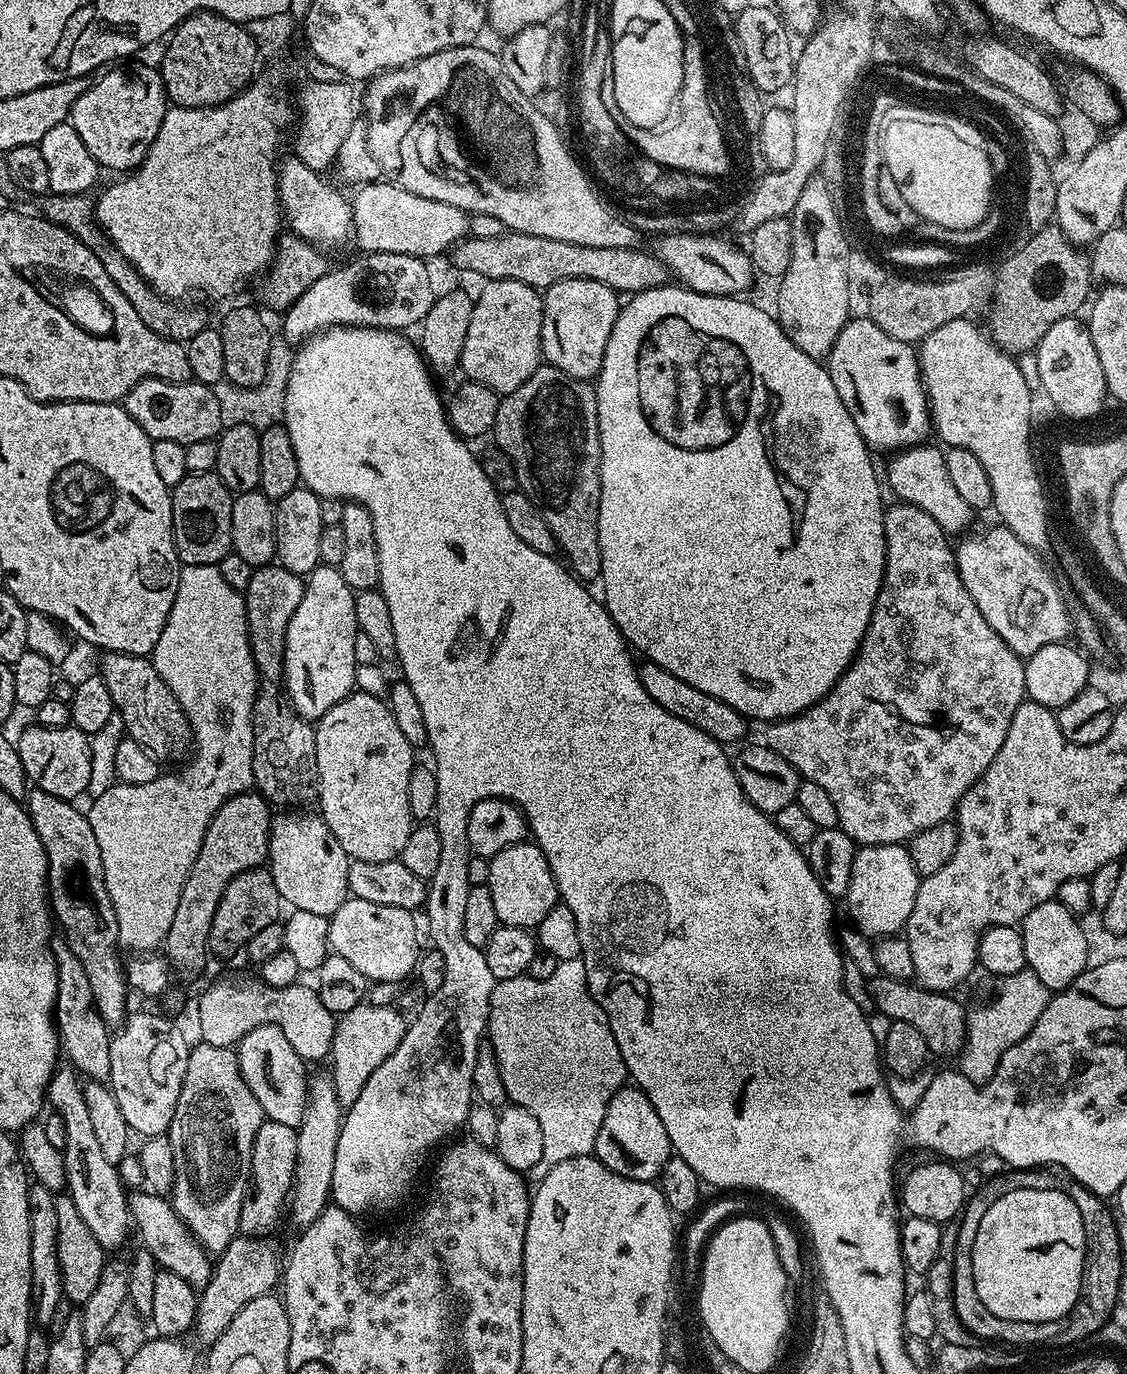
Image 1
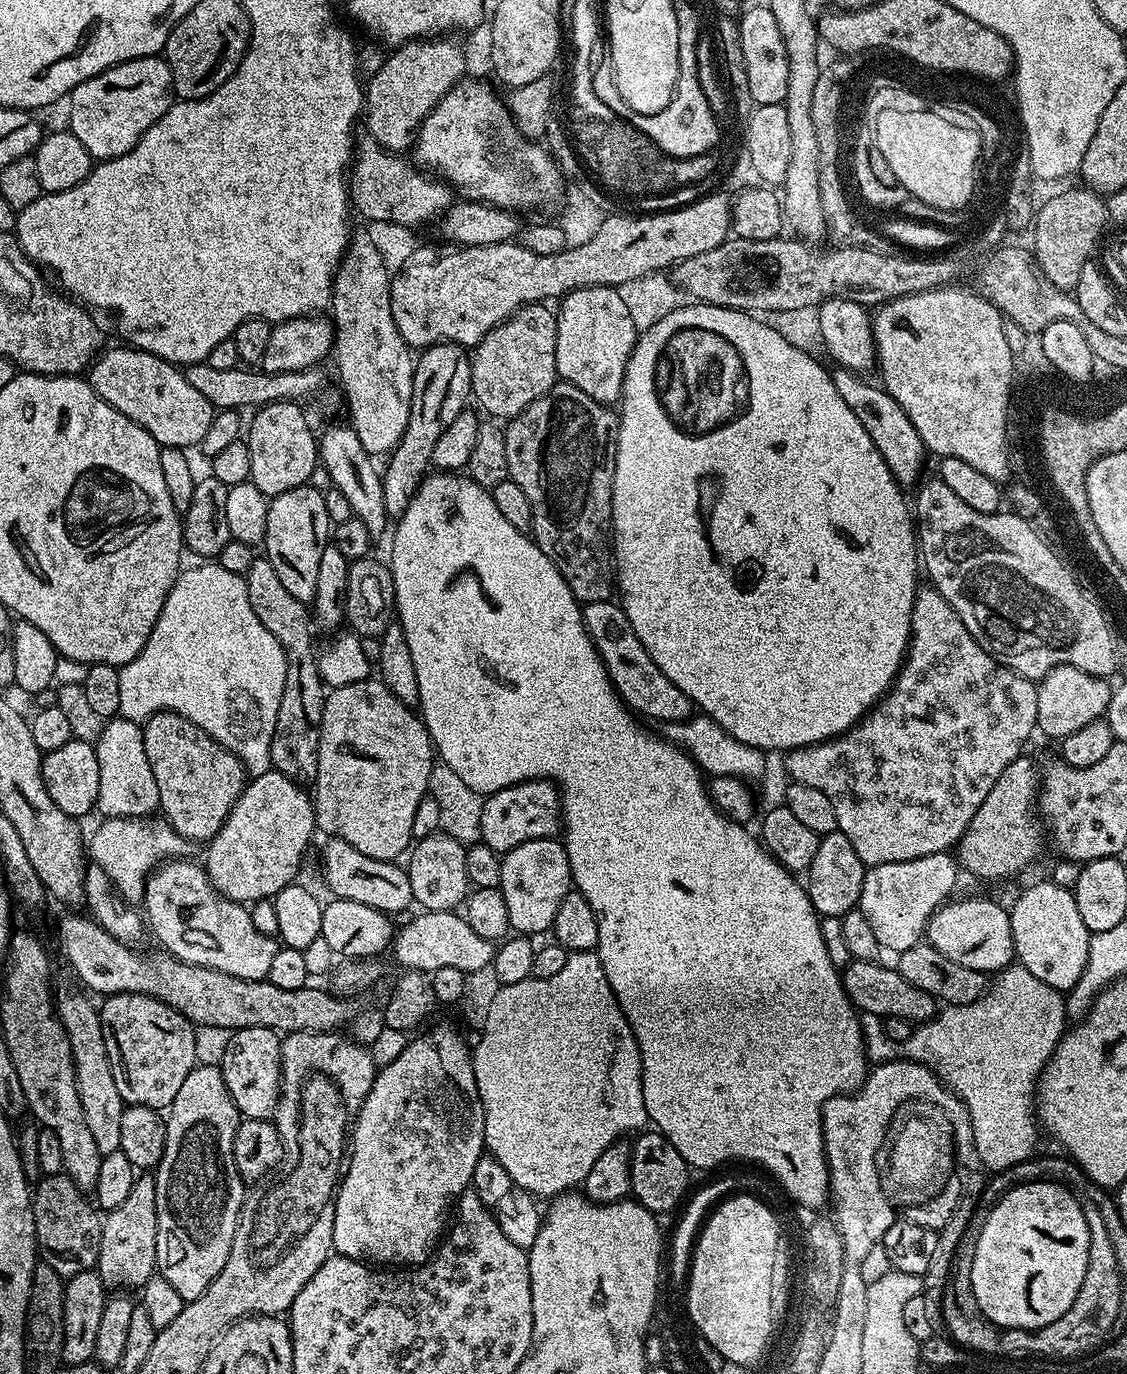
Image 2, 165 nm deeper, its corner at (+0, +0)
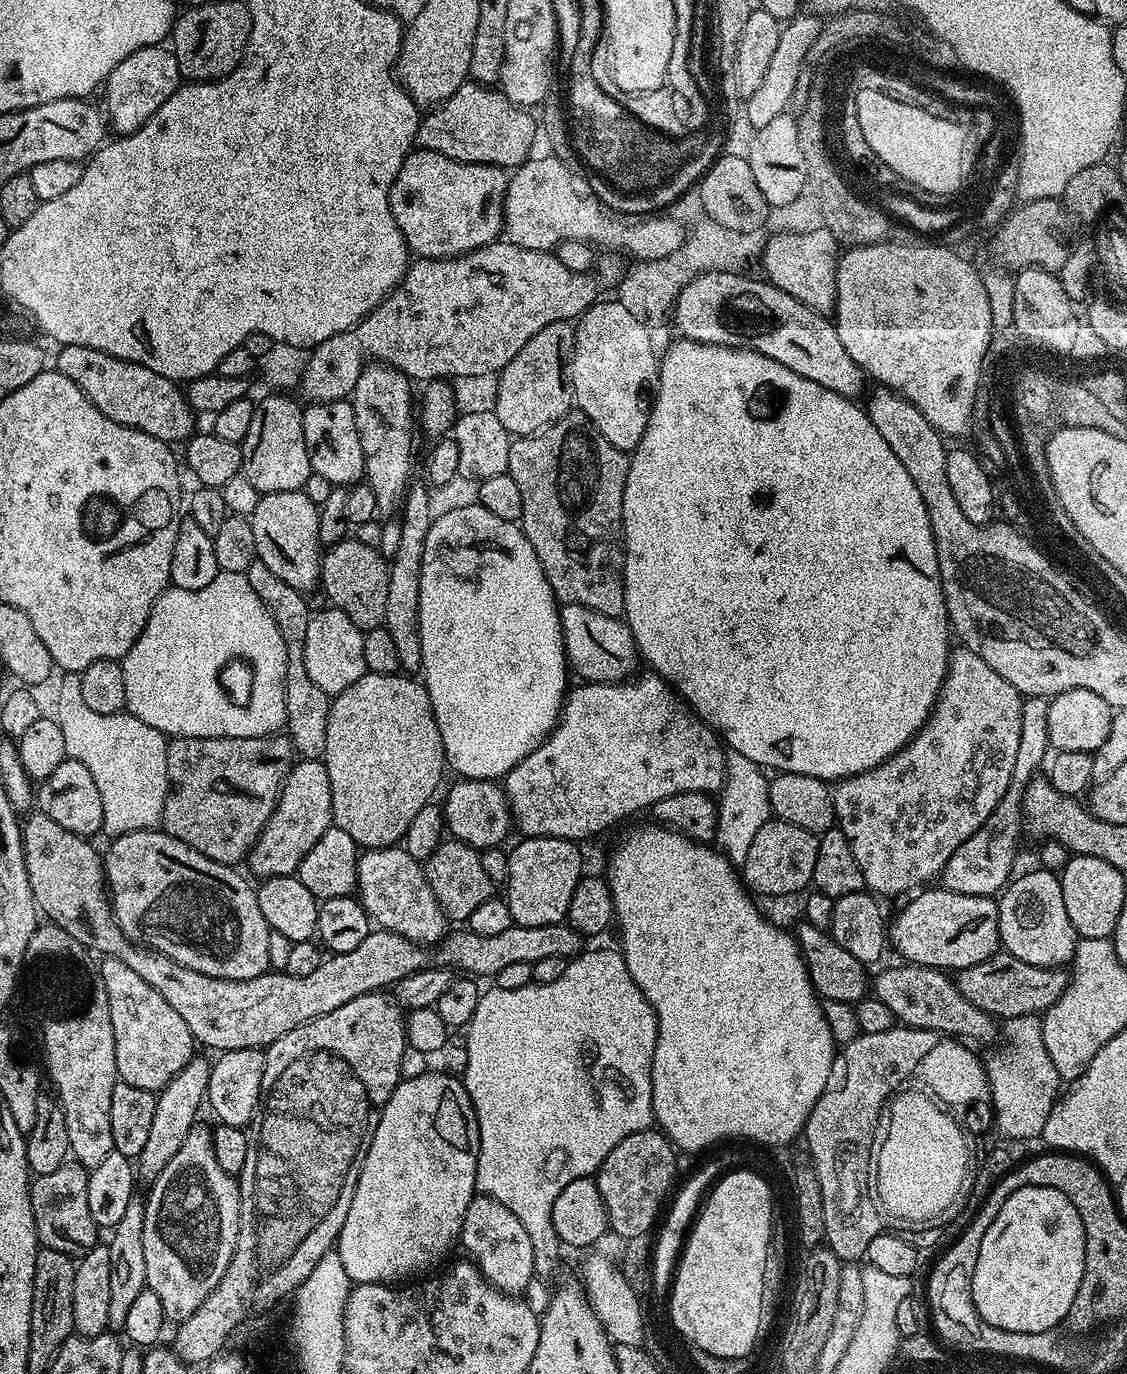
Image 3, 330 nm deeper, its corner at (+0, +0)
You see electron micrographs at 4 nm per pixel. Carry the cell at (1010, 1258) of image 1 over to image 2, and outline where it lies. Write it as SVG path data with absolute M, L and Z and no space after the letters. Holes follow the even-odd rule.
M1048 1178L1017 1183L988 1208L988 1217L982 1220L974 1250L972 1282L980 1315L989 1325L1000 1330L1035 1330L1062 1318L1062 1314L1070 1310L1074 1298L1078 1298L1082 1278L1086 1278L1088 1269L1090 1234L1082 1204L1067 1190L1063 1183Z

